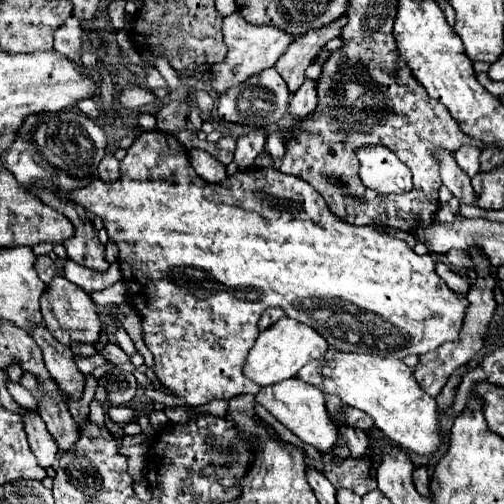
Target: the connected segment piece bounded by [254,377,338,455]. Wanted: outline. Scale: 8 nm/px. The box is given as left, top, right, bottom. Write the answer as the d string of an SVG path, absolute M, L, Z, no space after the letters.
M292 377L290 381L282 381L282 385L272 385L272 387L260 389L254 395L254 399L256 399L256 403L264 405L284 427L288 427L302 443L316 447L322 455L328 453L334 447L334 443L338 441L338 429L328 415L324 393L318 387L302 383L300 379Z

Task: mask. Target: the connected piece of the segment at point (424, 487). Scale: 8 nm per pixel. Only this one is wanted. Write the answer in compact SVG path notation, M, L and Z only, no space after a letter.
M426 467L422 469L414 469L414 485L416 485L416 491L424 497L432 497L430 493L430 479L428 479L428 471Z

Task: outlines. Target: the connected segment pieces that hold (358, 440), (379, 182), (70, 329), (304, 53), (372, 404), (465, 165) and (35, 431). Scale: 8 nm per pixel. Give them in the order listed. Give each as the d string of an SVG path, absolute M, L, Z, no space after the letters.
M344 423L338 429L340 429L340 437L348 443L352 457L362 457L364 451L368 449L368 435L364 431L354 429L354 427L348 427Z
M362 147L356 153L360 161L360 179L378 193L406 193L412 189L410 169L386 147Z
M56 275L50 283L50 287L46 289L44 297L42 297L42 317L44 317L44 325L48 327L48 331L52 333L52 337L56 341L60 341L62 345L70 345L74 341L80 343L98 343L100 337L100 319L96 313L96 305L92 303L90 295L84 293L82 289L78 289L74 283L70 283L68 279Z
M342 15L340 21L334 21L334 25L326 25L322 29L314 29L312 33L306 33L306 37L296 37L288 51L280 57L276 63L278 73L286 81L290 93L296 93L298 87L304 83L304 71L316 57L316 53L334 37L338 37L342 25L346 25L346 15Z
M328 347L324 353L326 365L322 373L322 391L340 397L346 405L352 405L374 419L374 425L382 429L392 441L414 453L434 453L442 447L438 427L438 405L426 395L414 379L414 371L400 359L374 357L364 353L342 353Z
M462 145L456 153L456 163L460 165L460 169L468 175L468 177L474 177L480 169L480 163L478 163L478 157L480 157L480 149L474 147L474 145Z
M30 415L30 419L24 419L24 429L28 435L28 443L32 453L38 457L38 463L42 467L52 467L56 463L58 445L54 443L52 435L48 433L44 421L38 415Z

